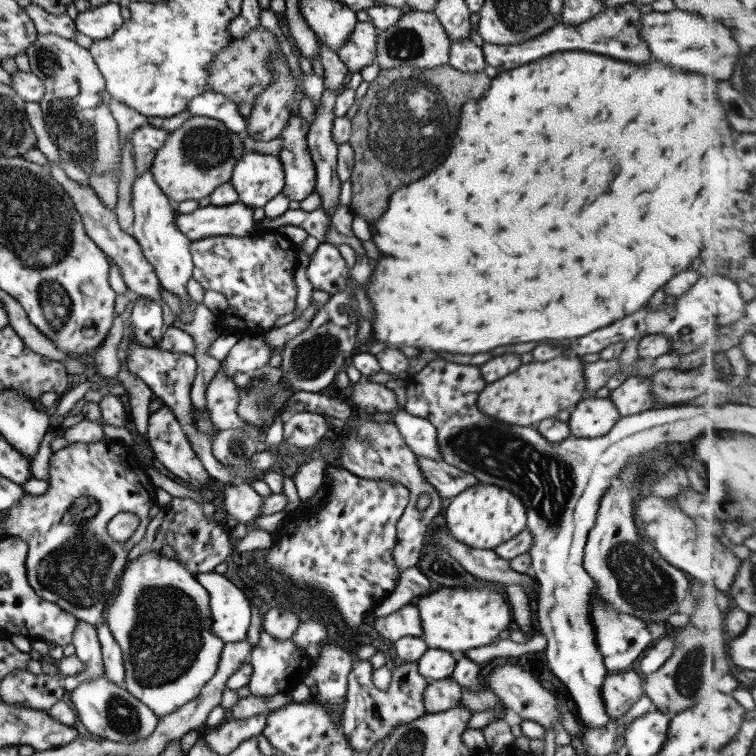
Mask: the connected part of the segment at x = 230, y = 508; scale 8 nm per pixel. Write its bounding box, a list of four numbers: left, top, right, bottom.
[223,483,261,530]

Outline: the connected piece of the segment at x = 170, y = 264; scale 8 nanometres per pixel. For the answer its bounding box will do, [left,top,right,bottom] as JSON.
[128,171,195,312]

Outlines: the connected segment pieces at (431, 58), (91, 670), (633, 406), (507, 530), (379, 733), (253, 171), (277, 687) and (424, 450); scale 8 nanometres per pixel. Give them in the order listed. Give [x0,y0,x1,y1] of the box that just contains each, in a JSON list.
[[373,11,450,69],[59,621,104,691],[608,377,660,416],[439,483,526,551],[340,650,428,754],[229,151,284,209],[246,618,311,698],[393,408,442,462]]

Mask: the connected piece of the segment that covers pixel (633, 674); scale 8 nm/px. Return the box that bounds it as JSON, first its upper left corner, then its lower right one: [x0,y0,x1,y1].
[601,670,644,721]

